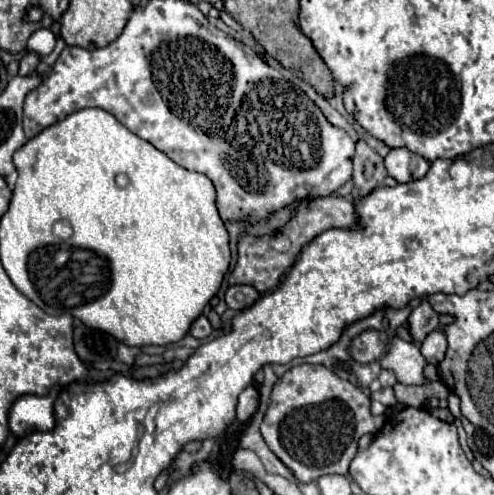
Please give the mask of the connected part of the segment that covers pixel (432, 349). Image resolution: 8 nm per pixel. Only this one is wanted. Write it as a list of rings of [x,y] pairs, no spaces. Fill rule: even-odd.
[[[434,330],[426,336],[426,340],[422,342],[422,356],[430,362],[430,364],[438,364],[444,354],[446,354],[446,336],[440,330]]]

